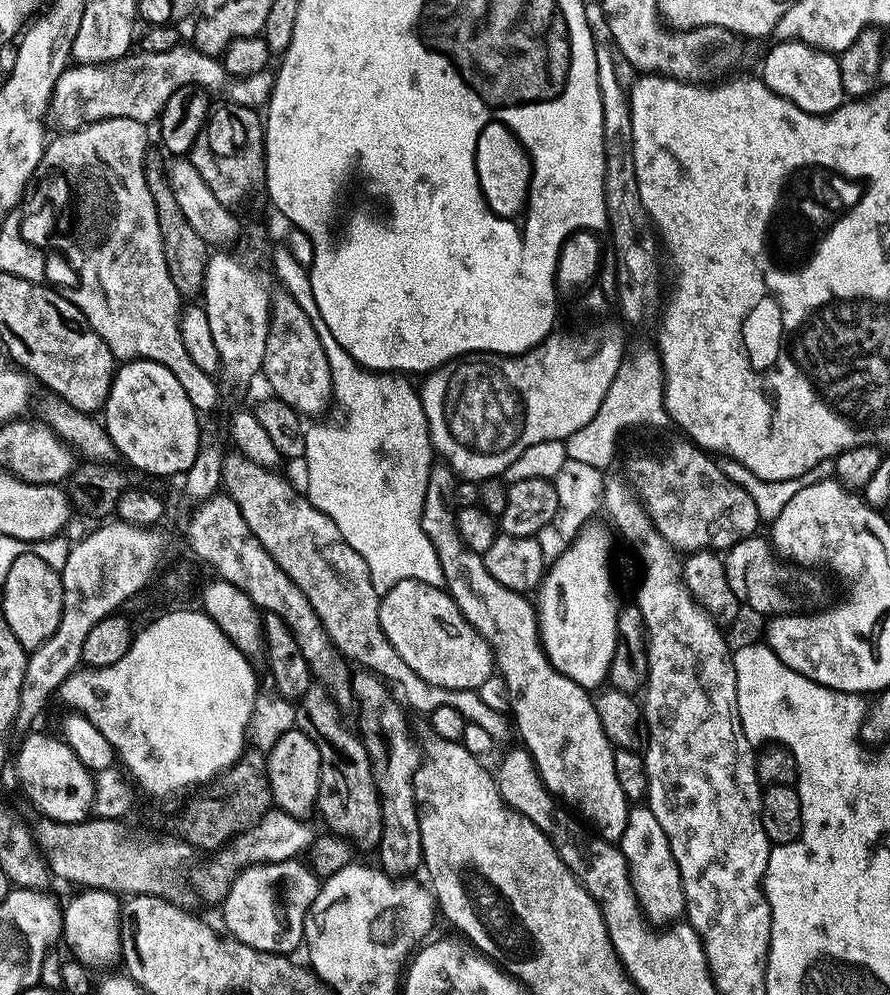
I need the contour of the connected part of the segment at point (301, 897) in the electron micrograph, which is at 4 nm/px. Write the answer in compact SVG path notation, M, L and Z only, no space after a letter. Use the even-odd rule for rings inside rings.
M275 859L270 864L254 865L237 871L224 895L222 909L224 908L224 928L227 935L233 936L238 942L250 946L259 952L275 952L277 954L292 954L304 942L304 923L306 914L314 902L314 898L320 893L322 880L315 875L307 863L299 859L290 860Z

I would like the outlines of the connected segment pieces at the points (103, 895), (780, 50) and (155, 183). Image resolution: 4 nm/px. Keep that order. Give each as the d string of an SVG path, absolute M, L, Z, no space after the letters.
M90 888L87 890L77 891L77 896L73 898L69 904L63 905L62 911L62 944L69 948L71 955L81 966L86 970L92 968L108 968L104 970L112 970L112 968L121 963L122 957L120 954L120 905L121 897L114 892L107 892L101 888Z
M786 40L773 45L764 56L764 73L762 73L764 85L770 91L794 102L794 106L810 113L811 116L826 116L845 104L840 61L833 53L824 52L798 40Z
M149 151L148 159L144 162L144 173L146 182L150 186L150 198L154 198L154 210L158 210L158 226L162 234L166 266L181 297L196 298L204 290L204 271L208 269L210 248L202 238L198 238L198 234L194 234L194 226L190 226L190 222L186 222L186 218L182 215L182 209L178 206L178 201L174 198L174 190L168 181L165 157L159 151L157 152Z

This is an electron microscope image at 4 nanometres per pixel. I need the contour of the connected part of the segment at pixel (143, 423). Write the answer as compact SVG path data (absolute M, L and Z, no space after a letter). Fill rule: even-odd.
M129 360L115 369L112 389L102 409L102 423L109 438L113 440L117 453L125 456L140 472L149 472L152 476L176 476L188 472L194 466L194 458L200 449L201 417L195 406L186 398L178 378L158 362L149 360Z

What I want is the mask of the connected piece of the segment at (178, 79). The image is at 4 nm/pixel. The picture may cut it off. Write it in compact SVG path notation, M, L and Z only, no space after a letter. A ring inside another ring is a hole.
M177 46L174 50L166 50L162 54L137 51L138 54L123 56L121 60L114 60L110 64L76 64L67 68L58 78L58 82L52 91L52 103L50 105L51 119L56 119L60 130L79 130L88 124L102 122L110 118L130 118L147 125L159 117L160 112L166 106L170 94L174 90L185 88L195 84L205 90L213 90L226 80L223 63L212 56L202 54L195 46Z

